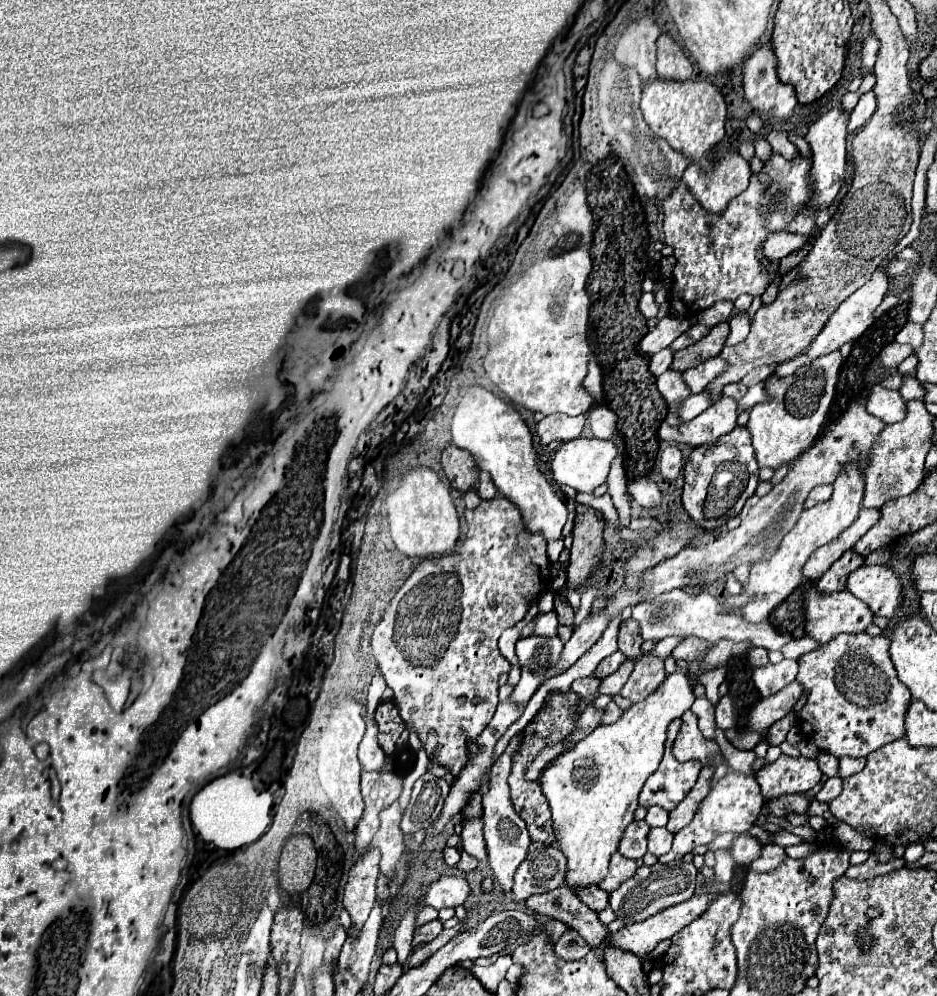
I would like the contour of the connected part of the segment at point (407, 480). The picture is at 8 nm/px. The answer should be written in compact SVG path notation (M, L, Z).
M429 468L411 470L403 478L401 486L393 494L389 494L385 508L387 508L391 538L393 542L397 542L401 554L407 554L409 558L417 560L427 560L451 554L455 550L459 540L457 510L449 496L449 490Z

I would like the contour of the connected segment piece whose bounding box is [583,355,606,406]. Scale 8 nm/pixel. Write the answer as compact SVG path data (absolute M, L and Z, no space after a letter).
M595 355L589 359L588 374L583 382L585 389L595 398L596 404L605 406L605 395L602 386L602 369L599 366Z

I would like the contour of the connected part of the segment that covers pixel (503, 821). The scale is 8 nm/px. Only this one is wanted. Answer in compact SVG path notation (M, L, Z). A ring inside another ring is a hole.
M521 734L513 736L509 748L499 756L499 760L491 766L491 782L489 782L489 792L483 796L483 832L485 832L485 842L487 842L487 854L489 854L489 866L501 886L501 892L505 896L511 894L511 886L513 886L513 874L517 870L517 866L521 864L521 860L527 856L529 850L529 834L525 828L525 822L519 818L519 814L515 812L511 798L509 798L509 786L507 786L507 776L511 772L511 756L515 752L515 748L521 742Z

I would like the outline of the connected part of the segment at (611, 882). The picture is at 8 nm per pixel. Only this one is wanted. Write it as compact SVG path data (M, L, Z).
M619 852L613 854L611 858L611 866L609 866L609 874L607 878L599 884L599 888L603 888L605 892L613 892L617 890L625 880L629 880L633 874L635 874L637 866L635 866L635 860L629 860L625 856L621 856Z

